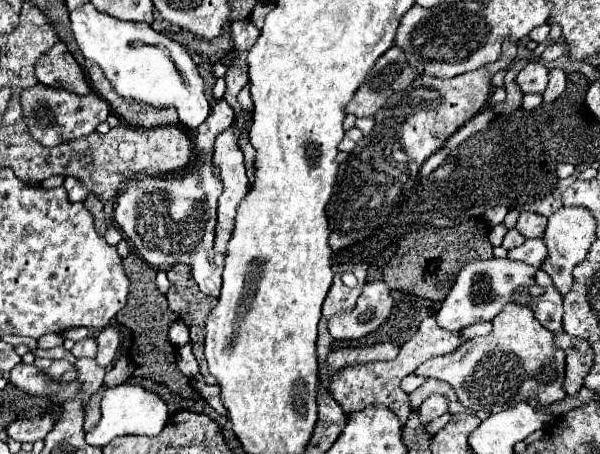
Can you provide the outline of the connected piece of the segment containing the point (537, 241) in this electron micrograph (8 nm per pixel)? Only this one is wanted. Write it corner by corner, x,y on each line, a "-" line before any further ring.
528,238
522,246
510,250
508,258
540,268
542,262
546,260
546,244
544,244
542,238

